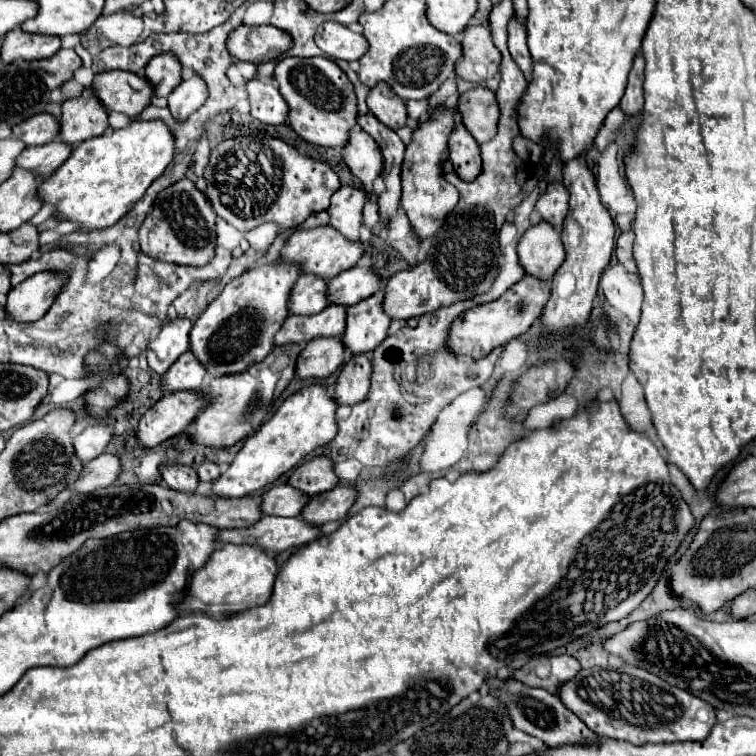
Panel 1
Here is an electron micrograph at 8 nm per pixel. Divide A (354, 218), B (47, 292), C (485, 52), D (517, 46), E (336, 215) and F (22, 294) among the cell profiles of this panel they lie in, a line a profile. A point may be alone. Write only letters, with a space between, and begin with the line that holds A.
A E
B F
C
D

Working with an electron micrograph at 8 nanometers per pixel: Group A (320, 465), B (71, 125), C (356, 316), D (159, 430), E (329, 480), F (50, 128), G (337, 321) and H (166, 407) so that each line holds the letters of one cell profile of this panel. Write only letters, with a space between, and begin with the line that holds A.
A E
B
C
D H
F
G

